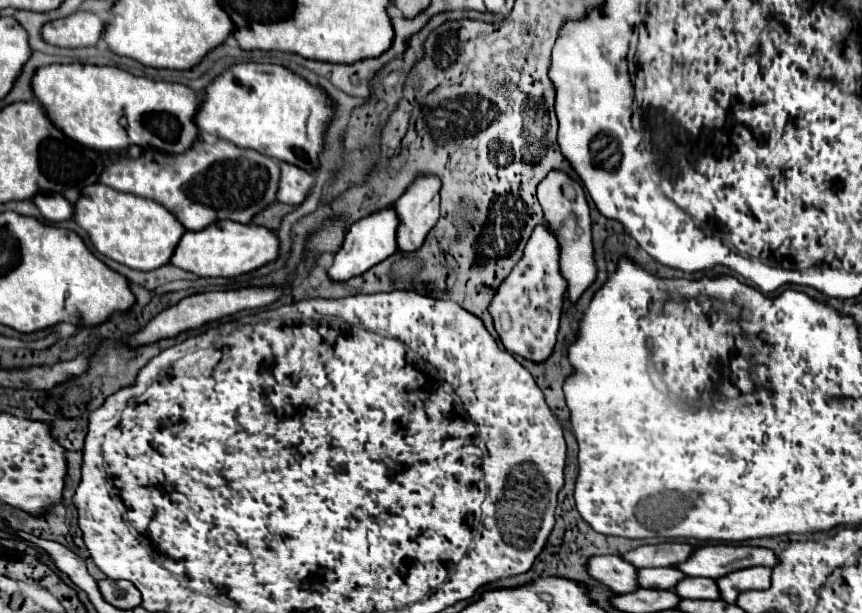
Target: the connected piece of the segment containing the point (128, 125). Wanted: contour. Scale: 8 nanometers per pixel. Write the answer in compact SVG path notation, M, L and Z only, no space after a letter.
M47 65L37 69L33 77L33 91L39 103L47 109L47 115L59 125L59 129L67 131L71 139L87 145L89 149L99 151L123 151L131 145L139 147L155 147L165 153L183 153L189 149L199 135L195 125L195 113L201 105L199 95L181 83L153 81L147 77L135 77L123 69L109 65Z

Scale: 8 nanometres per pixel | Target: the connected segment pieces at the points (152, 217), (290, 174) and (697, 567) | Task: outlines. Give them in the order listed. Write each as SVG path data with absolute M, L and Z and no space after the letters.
M103 183L91 185L81 191L79 201L75 203L73 219L89 233L99 253L139 271L153 271L167 265L177 243L187 231L177 221L177 217L157 201L137 197L133 193L115 191Z
M281 163L279 201L289 205L301 205L315 185L315 177L295 165Z
M703 545L693 549L693 553L673 565L687 577L709 577L719 579L731 571L739 571L755 565L775 565L775 553L763 547L745 545Z

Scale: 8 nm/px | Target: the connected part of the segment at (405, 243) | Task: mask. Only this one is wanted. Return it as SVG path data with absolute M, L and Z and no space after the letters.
M417 177L395 203L399 217L397 251L413 253L423 245L427 233L439 219L439 189L441 181L437 177Z

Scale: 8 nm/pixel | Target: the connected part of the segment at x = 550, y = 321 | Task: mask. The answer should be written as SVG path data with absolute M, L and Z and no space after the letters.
M537 225L521 261L507 279L503 279L489 303L495 331L509 353L521 355L533 363L543 363L551 357L557 341L565 289L567 283L559 273L559 243L555 243L555 237L551 237L545 225Z

